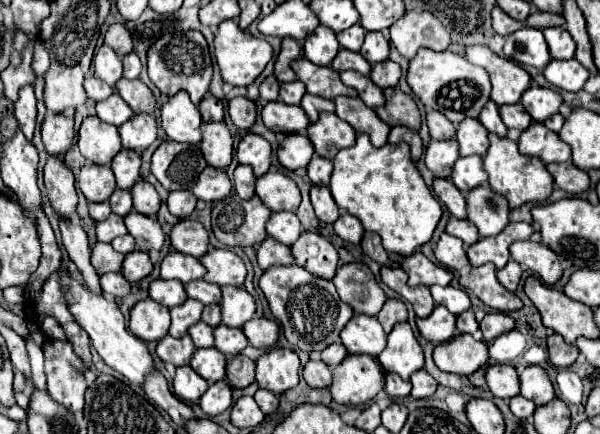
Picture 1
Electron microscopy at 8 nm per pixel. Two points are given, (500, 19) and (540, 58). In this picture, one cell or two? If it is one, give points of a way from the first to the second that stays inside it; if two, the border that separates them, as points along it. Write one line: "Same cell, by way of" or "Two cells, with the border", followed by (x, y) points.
Two cells, with the border (504, 37), (508, 36), (509, 34), (512, 34), (513, 32), (516, 32), (517, 30), (520, 30), (521, 28), (524, 28), (526, 25)

